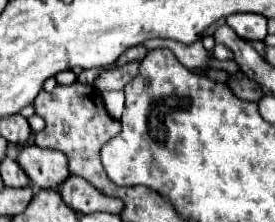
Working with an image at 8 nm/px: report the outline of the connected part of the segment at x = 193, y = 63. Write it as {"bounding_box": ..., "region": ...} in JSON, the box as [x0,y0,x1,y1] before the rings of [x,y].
{"bounding_box":[145,39,207,69],"region":[[[149,39],[145,41],[145,47],[147,49],[155,49],[155,47],[167,47],[171,49],[177,59],[187,67],[187,69],[201,69],[201,67],[207,67],[207,51],[205,47],[201,45],[201,41],[193,43],[193,45],[183,45],[183,43],[177,43],[177,41],[165,41],[165,39]]]}

